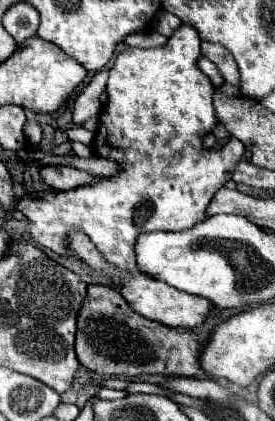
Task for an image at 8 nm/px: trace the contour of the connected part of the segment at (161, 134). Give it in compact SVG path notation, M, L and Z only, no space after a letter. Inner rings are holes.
M180 25L164 47L158 49L126 47L116 57L116 63L110 69L110 79L106 84L106 92L110 97L100 113L100 127L92 141L94 155L116 161L120 167L118 173L112 177L98 177L94 183L70 191L46 191L42 195L26 195L16 203L16 207L28 219L28 227L30 227L28 235L32 237L32 241L58 255L66 255L70 251L68 235L72 231L86 233L90 241L98 247L98 251L106 257L108 263L114 263L120 269L128 269L128 277L130 277L128 285L132 285L132 299L128 299L130 307L136 313L152 321L160 321L168 327L194 328L206 319L206 313L210 312L212 305L210 301L200 301L198 305L198 297L188 295L184 291L176 291L176 287L168 287L168 283L160 283L158 279L148 279L148 275L140 275L140 271L136 271L136 257L134 257L136 239L144 231L180 231L180 229L190 229L192 225L204 221L206 209L214 193L220 187L224 187L226 181L232 179L232 173L236 171L236 165L244 155L244 147L239 147L243 144L234 137L218 151L204 149L202 145L204 135L214 131L218 119L212 105L214 85L210 83L208 75L188 73L188 71L200 71L196 67L198 57L200 57L200 37L198 31L190 25ZM144 97L146 97L146 107L140 107L140 99Z

